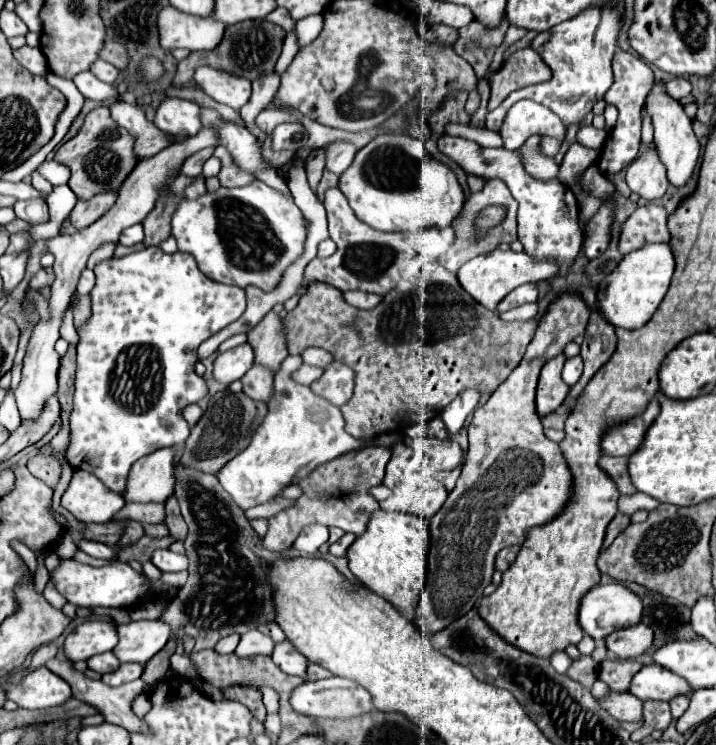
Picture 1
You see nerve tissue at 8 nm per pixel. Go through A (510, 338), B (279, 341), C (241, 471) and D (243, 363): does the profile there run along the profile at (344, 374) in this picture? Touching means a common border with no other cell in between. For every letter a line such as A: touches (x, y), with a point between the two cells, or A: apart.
A: touches (354, 377)
B: apart
C: touches (323, 397)
D: apart

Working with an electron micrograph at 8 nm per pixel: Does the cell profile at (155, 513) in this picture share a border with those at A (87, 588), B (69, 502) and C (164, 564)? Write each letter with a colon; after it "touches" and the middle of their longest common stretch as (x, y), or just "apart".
A: apart
B: touches (118, 512)
C: apart

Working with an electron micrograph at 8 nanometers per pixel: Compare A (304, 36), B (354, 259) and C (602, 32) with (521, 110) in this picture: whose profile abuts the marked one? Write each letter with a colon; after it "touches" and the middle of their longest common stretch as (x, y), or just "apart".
A: apart
B: apart
C: touches (539, 104)

